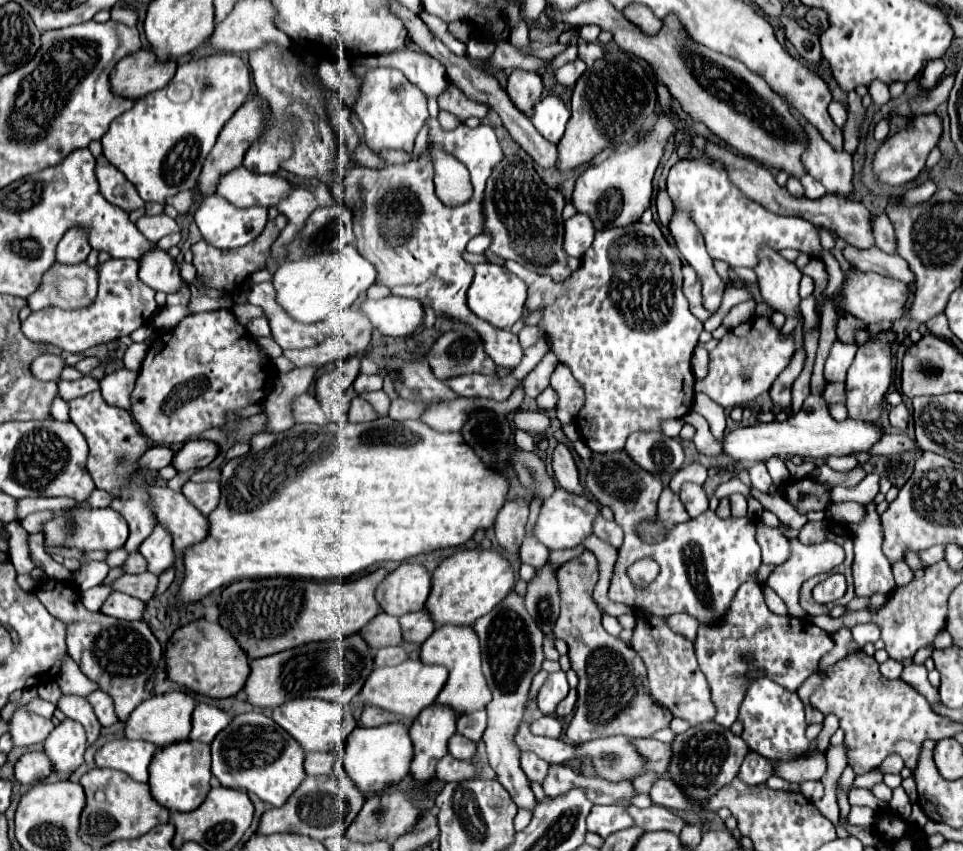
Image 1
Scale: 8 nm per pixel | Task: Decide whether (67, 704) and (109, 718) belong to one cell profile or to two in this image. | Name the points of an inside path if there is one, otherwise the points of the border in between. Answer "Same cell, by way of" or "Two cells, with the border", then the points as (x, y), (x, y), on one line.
Two cells, with the border (84, 697), (84, 701), (87, 701), (88, 705), (92, 706), (95, 716), (97, 717), (97, 720), (99, 720), (100, 725), (104, 729)

